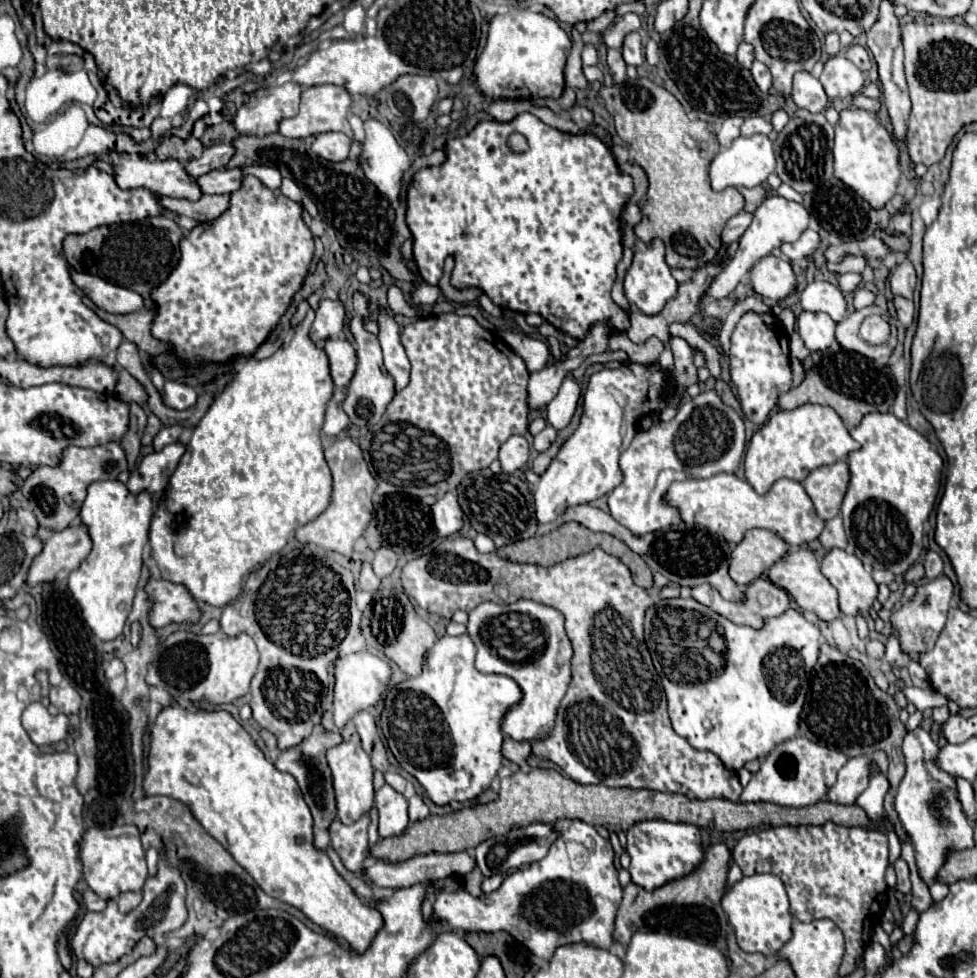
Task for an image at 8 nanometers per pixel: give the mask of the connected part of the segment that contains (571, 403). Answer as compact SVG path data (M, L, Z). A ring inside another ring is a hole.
M565 376L557 396L547 404L547 422L555 430L563 430L571 422L579 396L581 396L581 388L577 386L577 382L571 376Z

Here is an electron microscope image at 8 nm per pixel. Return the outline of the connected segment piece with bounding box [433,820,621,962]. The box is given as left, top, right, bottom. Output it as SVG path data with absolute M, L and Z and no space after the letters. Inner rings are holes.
M557 820L551 824L559 832L549 854L529 868L507 874L503 884L487 898L475 898L463 888L437 892L433 916L451 928L465 932L505 930L525 944L533 954L551 960L555 948L567 944L589 944L609 950L615 912L621 902L621 886L613 866L611 842L581 820Z

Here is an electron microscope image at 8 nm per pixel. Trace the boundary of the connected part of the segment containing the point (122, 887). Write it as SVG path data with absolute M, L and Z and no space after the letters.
M115 826L115 828L89 828L83 834L81 842L81 862L83 862L83 878L89 888L109 900L117 898L123 892L141 892L147 880L147 864L145 850L139 840L139 830L135 826Z

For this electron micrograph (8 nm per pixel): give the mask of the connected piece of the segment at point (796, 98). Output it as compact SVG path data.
M797 72L797 76L793 78L791 98L799 108L805 108L809 112L825 112L829 102L821 82L809 72Z

